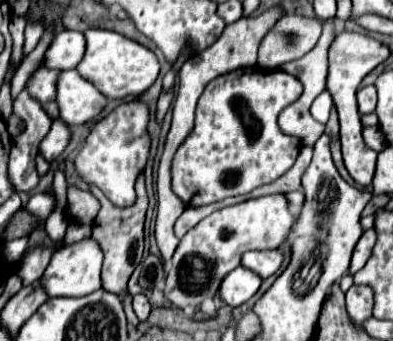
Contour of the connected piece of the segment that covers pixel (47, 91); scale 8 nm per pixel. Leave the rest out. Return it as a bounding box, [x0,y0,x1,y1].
[26,66,58,120]

